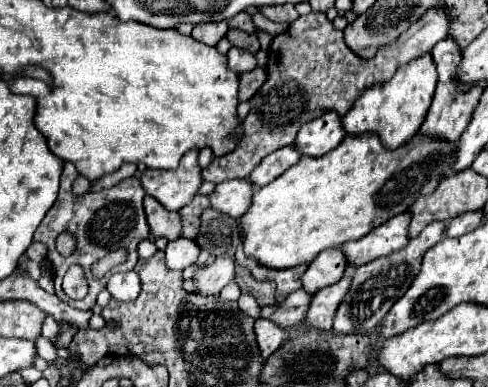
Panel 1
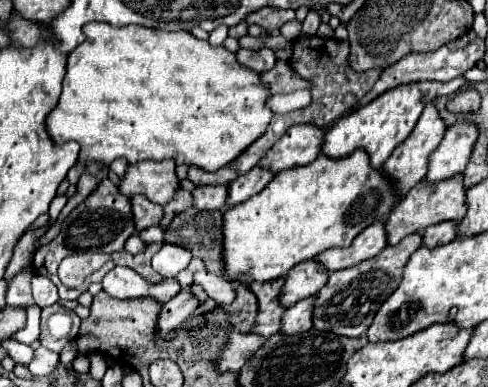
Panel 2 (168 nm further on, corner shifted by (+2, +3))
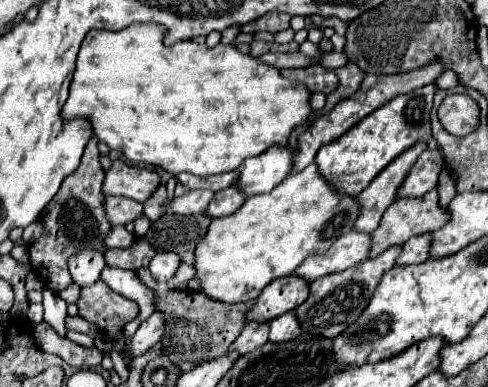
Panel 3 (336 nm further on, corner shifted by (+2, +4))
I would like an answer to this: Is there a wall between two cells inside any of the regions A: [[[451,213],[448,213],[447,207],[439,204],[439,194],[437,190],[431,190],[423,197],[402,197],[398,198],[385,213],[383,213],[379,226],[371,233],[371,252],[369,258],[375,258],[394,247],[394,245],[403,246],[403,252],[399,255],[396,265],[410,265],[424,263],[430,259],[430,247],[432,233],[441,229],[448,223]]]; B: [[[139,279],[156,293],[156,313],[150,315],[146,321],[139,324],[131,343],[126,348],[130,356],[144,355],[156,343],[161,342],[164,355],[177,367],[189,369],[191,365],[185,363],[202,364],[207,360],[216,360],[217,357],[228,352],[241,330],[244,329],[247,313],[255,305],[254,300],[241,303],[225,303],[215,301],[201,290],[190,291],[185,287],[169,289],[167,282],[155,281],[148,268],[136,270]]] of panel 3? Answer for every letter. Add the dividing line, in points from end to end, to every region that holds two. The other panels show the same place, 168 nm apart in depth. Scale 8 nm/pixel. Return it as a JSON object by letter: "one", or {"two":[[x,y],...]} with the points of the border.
{"A":{"two":[[431,234],[425,232],[413,235],[401,245]]},"B":{"two":[[157,311],[163,314],[164,329],[160,341]]}}

